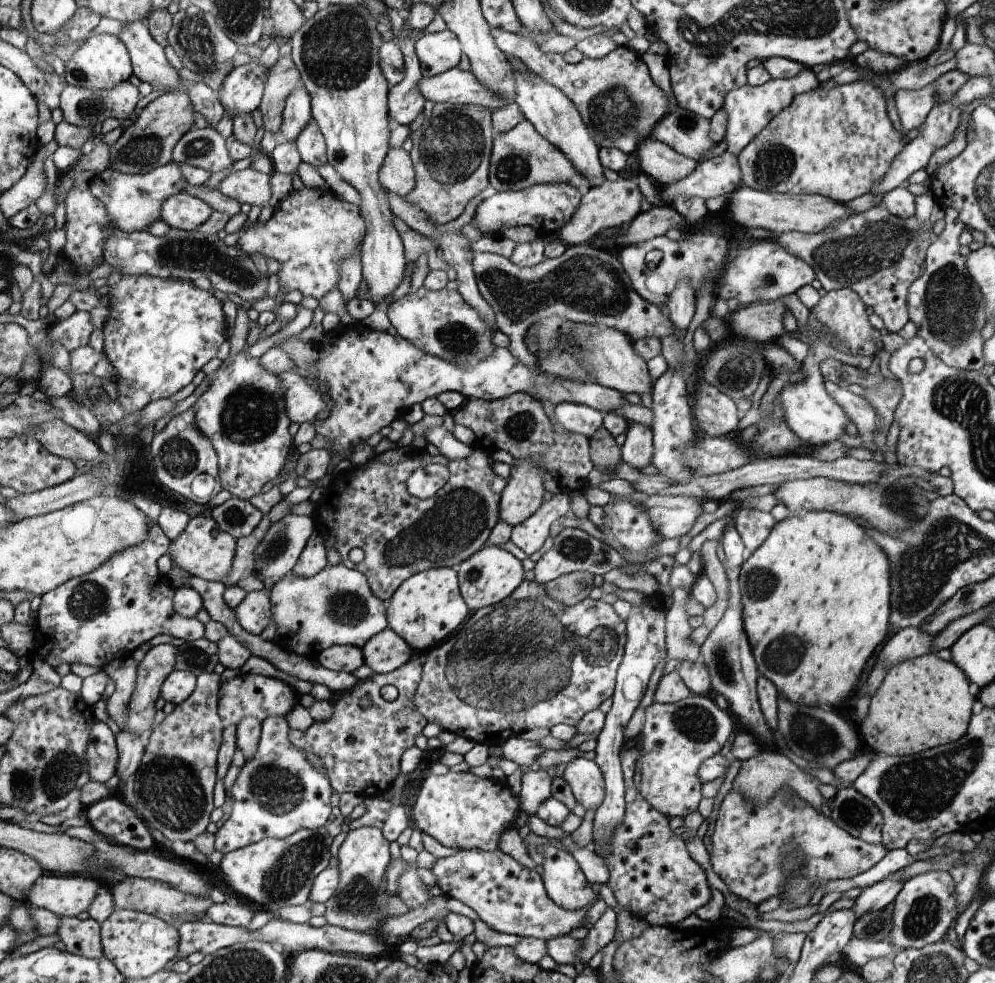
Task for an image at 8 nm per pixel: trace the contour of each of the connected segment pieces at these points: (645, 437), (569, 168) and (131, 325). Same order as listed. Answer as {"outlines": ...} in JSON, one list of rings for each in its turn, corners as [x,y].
{"outlines":[[[[629,423],[625,433],[626,440],[621,447],[621,460],[639,471],[653,464],[654,446],[651,426]]],[[[525,118],[504,134],[493,134],[489,164],[489,183],[493,188],[500,192],[524,190],[536,184],[550,184],[550,182],[570,183],[582,191],[590,187],[588,180],[574,168],[569,157],[557,145],[550,144],[550,141],[546,140],[528,119]]],[[[130,275],[122,276],[118,283],[112,287],[104,287],[104,290],[110,294],[110,306],[109,306],[109,316],[102,328],[104,333],[104,355],[108,357],[108,360],[112,363],[112,366],[116,369],[116,389],[118,394],[118,399],[114,400],[123,410],[124,414],[136,414],[140,410],[142,411],[144,407],[148,406],[154,400],[169,398],[182,390],[184,386],[188,386],[192,382],[192,378],[197,375],[197,372],[202,371],[202,366],[206,362],[210,362],[212,358],[216,358],[216,352],[220,348],[220,344],[224,342],[224,310],[222,310],[222,301],[218,300],[218,297],[214,296],[212,289],[202,290],[195,286],[193,282],[189,280],[176,280],[173,278],[162,278],[155,277],[152,275]]]]}

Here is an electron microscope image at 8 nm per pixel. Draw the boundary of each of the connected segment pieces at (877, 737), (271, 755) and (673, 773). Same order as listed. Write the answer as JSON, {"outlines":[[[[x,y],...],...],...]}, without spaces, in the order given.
{"outlines":[[[[937,653],[924,654],[892,666],[871,696],[868,714],[859,725],[862,743],[868,744],[876,754],[901,757],[962,738],[977,700],[970,694],[969,686],[964,672],[954,662],[938,657]]],[[[271,716],[261,722],[258,752],[245,760],[232,788],[230,818],[215,833],[214,848],[222,854],[237,851],[266,837],[284,839],[294,832],[325,826],[330,816],[332,787],[326,775],[318,772],[288,738],[286,717]]],[[[690,694],[687,698],[675,703],[653,702],[646,708],[646,721],[639,733],[642,736],[640,764],[641,795],[654,808],[666,813],[666,816],[682,816],[691,814],[698,810],[698,804],[702,800],[701,780],[698,778],[698,768],[702,762],[710,756],[724,753],[730,743],[734,730],[732,729],[732,718],[730,712],[720,710],[718,705],[708,696]]]]}

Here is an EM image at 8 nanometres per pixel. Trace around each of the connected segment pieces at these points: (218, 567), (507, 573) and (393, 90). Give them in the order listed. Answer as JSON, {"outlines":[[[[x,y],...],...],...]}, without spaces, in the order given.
{"outlines":[[[[199,515],[191,518],[186,530],[172,541],[168,554],[176,567],[184,570],[188,576],[220,581],[221,578],[226,578],[234,564],[236,540],[230,533],[224,532],[214,518]]],[[[484,546],[484,550],[469,556],[459,564],[457,576],[460,578],[461,593],[470,610],[480,611],[482,608],[494,606],[506,600],[525,581],[524,565],[514,554],[500,547]]],[[[405,24],[405,34],[395,40],[400,44],[405,57],[405,79],[400,84],[389,87],[389,115],[398,124],[409,126],[424,110],[424,96],[418,90],[418,82],[423,76],[420,60],[415,49],[415,40],[408,36],[411,28]]]]}

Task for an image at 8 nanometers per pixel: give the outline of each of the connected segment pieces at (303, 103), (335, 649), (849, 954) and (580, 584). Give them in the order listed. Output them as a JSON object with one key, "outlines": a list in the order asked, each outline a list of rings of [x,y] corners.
{"outlines":[[[[304,85],[296,87],[296,90],[286,98],[284,110],[284,123],[280,128],[284,140],[296,142],[302,130],[308,126],[312,119],[311,115],[311,98],[306,92]]],[[[334,645],[320,652],[317,660],[328,670],[352,673],[362,664],[365,664],[365,653],[362,652],[362,648],[350,645]]],[[[852,937],[848,944],[844,946],[841,958],[862,967],[863,964],[872,959],[895,959],[897,952],[890,942],[860,940]]],[[[572,572],[559,576],[544,585],[546,593],[554,600],[566,605],[574,606],[581,600],[588,598],[594,587],[594,575],[590,572]]]]}

